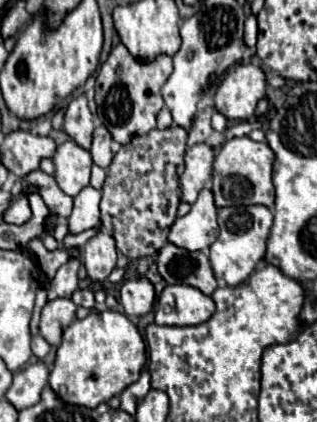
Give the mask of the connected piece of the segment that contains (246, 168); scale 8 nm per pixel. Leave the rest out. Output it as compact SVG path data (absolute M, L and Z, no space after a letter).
M249 137L229 139L215 155L213 163L213 197L217 209L229 205L267 205L273 207L273 183L271 183L273 151L267 143L257 143Z

